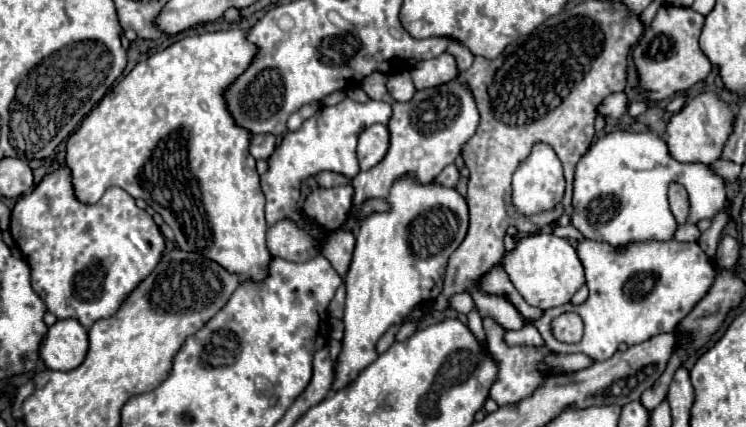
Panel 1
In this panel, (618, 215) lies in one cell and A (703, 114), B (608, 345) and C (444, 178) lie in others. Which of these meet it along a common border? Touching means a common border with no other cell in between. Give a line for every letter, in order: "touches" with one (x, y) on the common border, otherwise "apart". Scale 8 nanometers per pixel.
A: touches (679, 161)
B: touches (649, 241)
C: apart

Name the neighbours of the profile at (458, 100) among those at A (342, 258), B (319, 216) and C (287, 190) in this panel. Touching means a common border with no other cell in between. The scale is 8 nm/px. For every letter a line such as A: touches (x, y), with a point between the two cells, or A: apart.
A: touches (346, 230)
B: touches (350, 206)
C: touches (388, 103)

